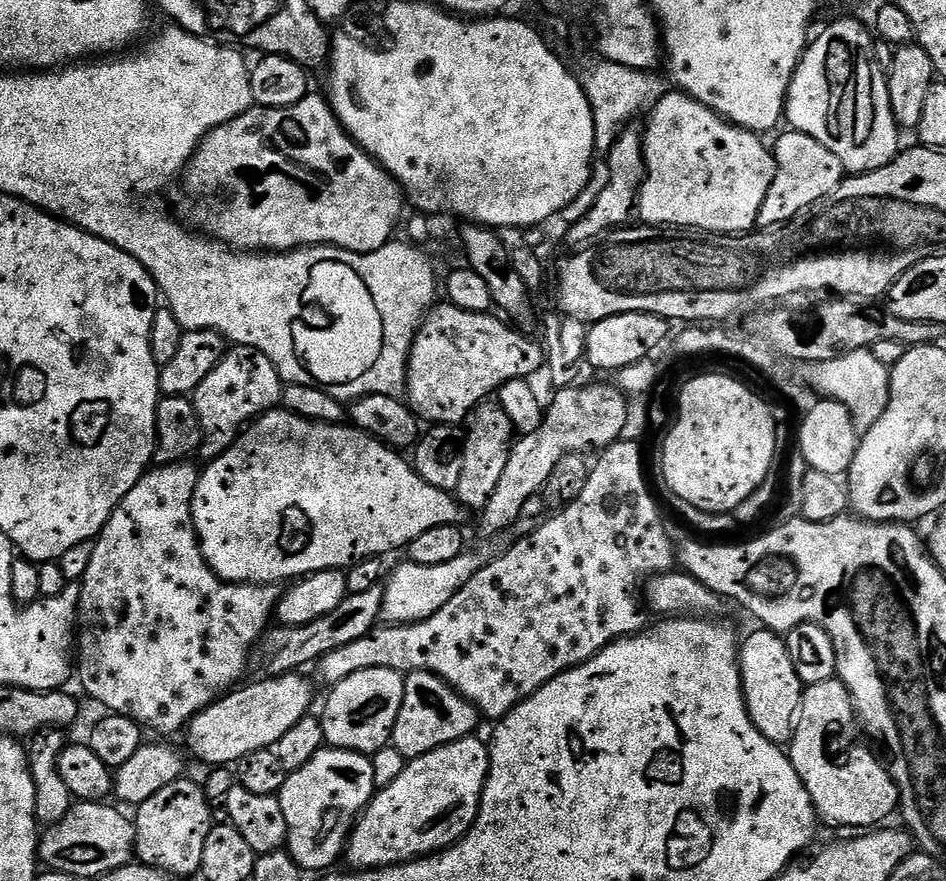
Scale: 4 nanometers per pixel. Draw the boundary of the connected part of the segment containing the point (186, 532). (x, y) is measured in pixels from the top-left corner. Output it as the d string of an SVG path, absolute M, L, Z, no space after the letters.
M192 462L165 464L145 472L134 490L122 498L120 505L113 510L112 517L104 523L104 529L92 544L90 566L86 566L86 574L80 584L78 676L80 672L80 684L85 694L97 700L109 713L130 718L145 729L153 728L156 732L176 732L179 728L181 731L203 708L208 708L217 698L235 689L245 679L244 671L249 671L252 650L269 627L278 603L275 587L267 584L229 584L221 582L212 573L211 566L204 560L200 541L196 538L196 527L192 525L192 495L199 480L200 472Z

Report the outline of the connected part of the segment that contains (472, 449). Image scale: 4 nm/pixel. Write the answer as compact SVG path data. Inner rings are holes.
M498 402L477 404L476 411L467 421L467 428L468 433L465 431L462 436L462 478L458 478L454 495L465 509L483 510L486 502L490 502L490 494L494 494L502 479L502 470L506 470L514 443L514 429L510 418L506 418L506 410L502 410Z

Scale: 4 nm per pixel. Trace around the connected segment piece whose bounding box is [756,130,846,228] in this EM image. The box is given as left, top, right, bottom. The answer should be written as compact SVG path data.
M788 130L788 133L777 142L776 148L774 144L774 155L774 182L766 194L766 202L762 202L762 210L756 219L760 228L775 228L793 220L795 216L830 195L846 176L838 158L834 158L834 154L830 154L830 150L822 146L822 142L810 138L810 134Z

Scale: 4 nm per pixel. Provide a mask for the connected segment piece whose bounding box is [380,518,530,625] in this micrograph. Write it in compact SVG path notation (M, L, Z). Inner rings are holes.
M524 518L517 520L509 531L498 533L491 543L484 542L481 548L476 548L473 552L472 549L464 551L458 558L454 558L454 562L442 562L442 566L418 566L411 562L403 562L404 564L398 565L393 572L391 569L383 585L381 617L389 625L416 624L420 620L430 618L435 612L442 610L442 606L446 606L446 602L450 602L450 598L454 598L454 594L458 594L458 590L462 590L462 586L466 586L466 582L470 582L470 578L478 574L478 570L486 567L489 560L506 554L514 547L519 537L528 535L530 524L526 521Z

